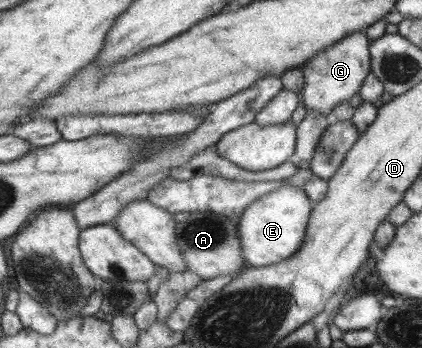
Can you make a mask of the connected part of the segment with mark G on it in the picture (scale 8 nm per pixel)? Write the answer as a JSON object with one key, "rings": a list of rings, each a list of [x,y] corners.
{"rings":[[[366,30],[351,33],[345,38],[318,52],[302,67],[304,74],[303,103],[307,110],[314,110],[331,117],[332,109],[342,102],[350,101],[359,93],[366,76],[370,74],[370,38]]]}

